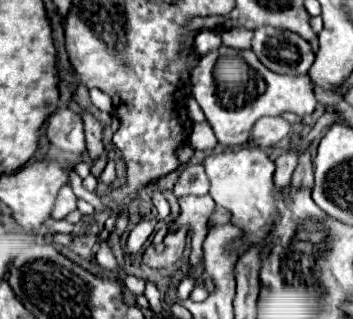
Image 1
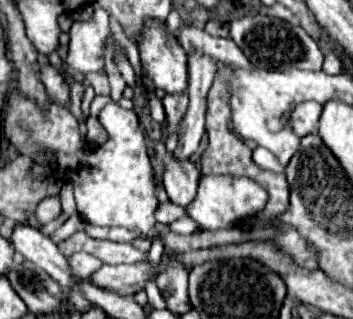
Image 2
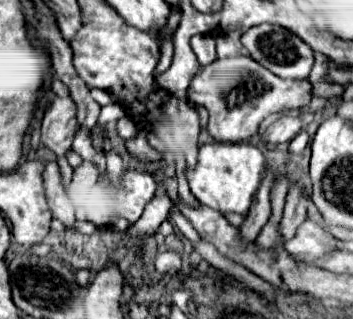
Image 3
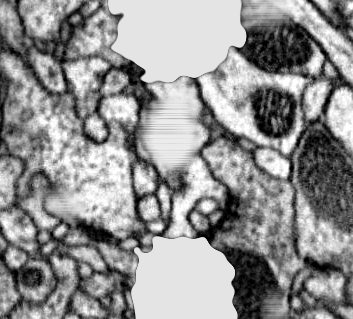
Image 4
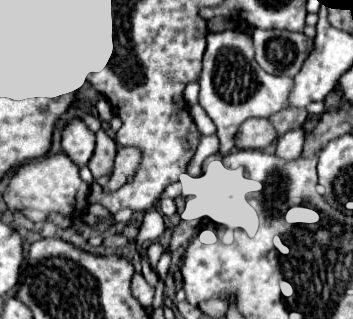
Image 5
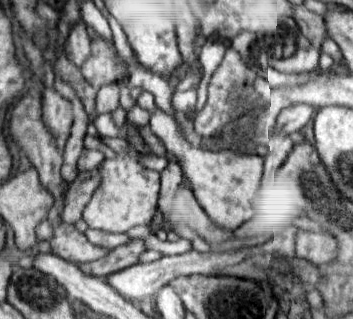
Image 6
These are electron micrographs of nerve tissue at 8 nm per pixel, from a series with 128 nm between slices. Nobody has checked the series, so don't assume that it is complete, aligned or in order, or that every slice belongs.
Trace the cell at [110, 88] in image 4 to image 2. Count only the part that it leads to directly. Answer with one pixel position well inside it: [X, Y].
[99, 80]

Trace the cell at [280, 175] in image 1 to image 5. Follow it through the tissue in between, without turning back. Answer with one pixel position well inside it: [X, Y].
[289, 147]

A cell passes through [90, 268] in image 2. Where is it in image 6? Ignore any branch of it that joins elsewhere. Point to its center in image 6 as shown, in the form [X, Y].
[126, 256]

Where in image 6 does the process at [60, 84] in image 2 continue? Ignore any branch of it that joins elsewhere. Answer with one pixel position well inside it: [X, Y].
[58, 113]

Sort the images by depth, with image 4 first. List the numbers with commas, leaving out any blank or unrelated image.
4, 2, 6, 3, 1, 5

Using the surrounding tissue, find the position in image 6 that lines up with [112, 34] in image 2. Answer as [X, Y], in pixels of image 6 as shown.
[112, 42]

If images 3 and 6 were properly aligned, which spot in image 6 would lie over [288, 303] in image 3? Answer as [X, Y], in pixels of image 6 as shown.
[288, 295]

